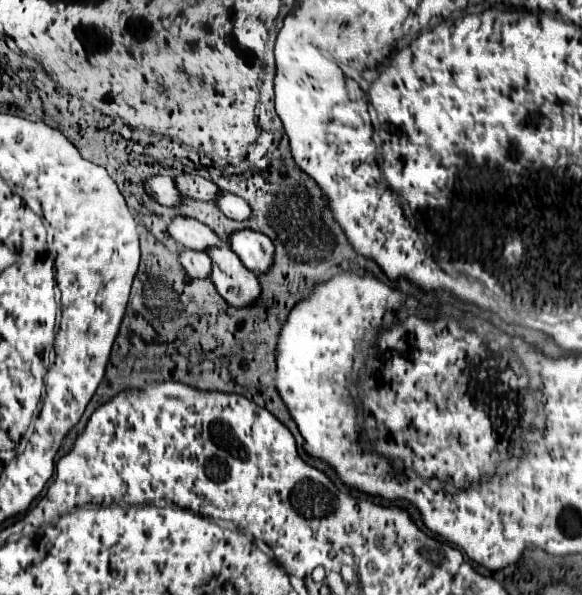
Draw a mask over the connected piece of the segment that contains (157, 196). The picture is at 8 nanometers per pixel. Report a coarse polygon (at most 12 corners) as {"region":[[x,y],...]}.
{"region":[[150,176],[144,190],[162,206],[182,200],[170,176]]}

